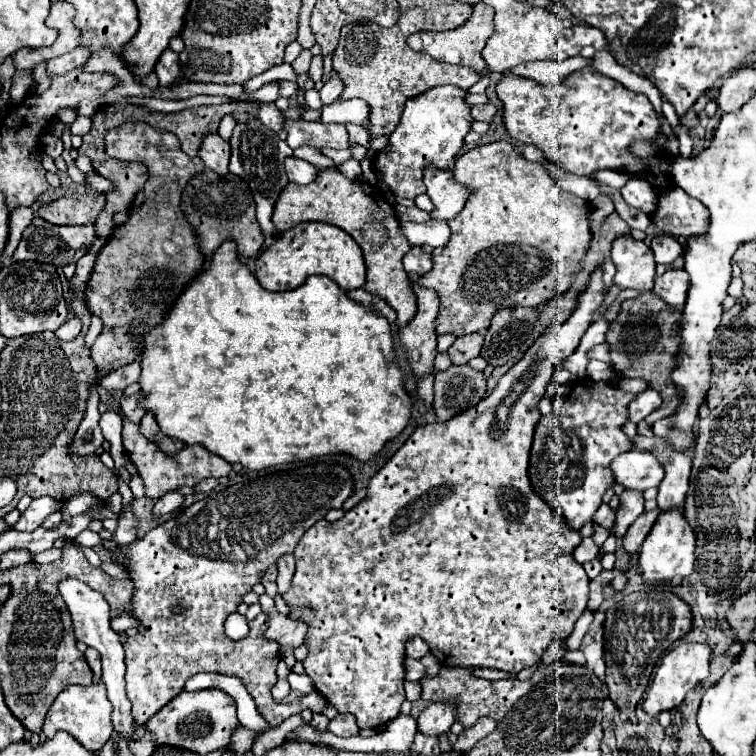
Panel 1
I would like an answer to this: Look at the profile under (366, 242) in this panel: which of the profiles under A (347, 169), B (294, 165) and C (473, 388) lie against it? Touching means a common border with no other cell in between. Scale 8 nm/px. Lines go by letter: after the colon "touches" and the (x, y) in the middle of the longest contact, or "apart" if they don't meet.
A: touches (346, 176)
B: touches (305, 184)
C: apart

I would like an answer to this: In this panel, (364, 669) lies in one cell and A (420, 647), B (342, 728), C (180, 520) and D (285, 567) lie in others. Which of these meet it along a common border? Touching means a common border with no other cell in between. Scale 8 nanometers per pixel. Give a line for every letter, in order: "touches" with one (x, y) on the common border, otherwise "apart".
A: touches (421, 639)
B: touches (351, 715)
C: touches (305, 532)
D: touches (292, 573)

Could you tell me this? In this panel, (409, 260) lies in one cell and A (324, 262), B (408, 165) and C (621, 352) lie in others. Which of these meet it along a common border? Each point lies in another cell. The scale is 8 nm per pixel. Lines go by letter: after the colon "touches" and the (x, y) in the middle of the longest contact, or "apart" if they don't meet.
A: apart
B: apart
C: apart

